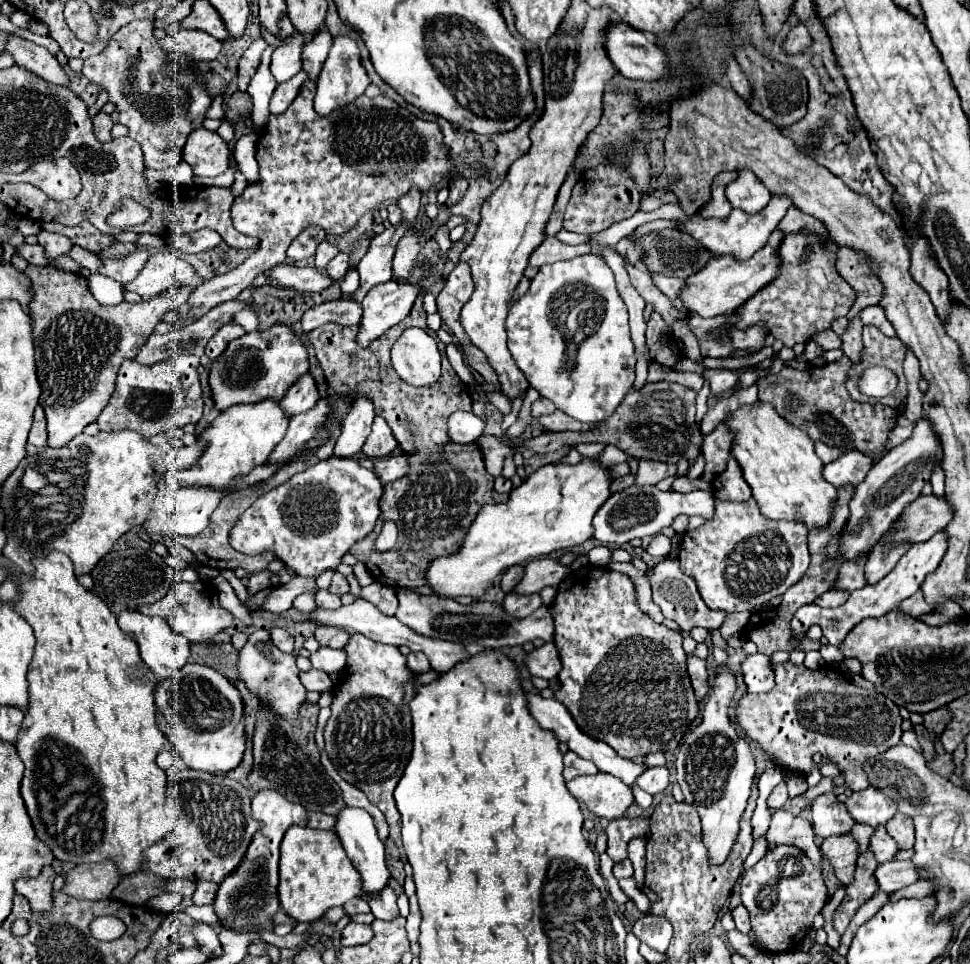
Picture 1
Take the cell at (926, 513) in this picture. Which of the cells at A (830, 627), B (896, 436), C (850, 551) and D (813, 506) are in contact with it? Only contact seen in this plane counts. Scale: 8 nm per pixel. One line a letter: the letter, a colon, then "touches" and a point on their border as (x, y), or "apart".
A: touches (930, 537)
B: apart
C: touches (909, 504)
D: apart

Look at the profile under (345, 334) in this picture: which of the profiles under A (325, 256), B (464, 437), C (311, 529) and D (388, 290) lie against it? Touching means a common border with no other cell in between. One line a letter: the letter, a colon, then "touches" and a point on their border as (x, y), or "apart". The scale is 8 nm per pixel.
A: apart
B: touches (447, 432)
C: touches (299, 472)
D: touches (389, 328)

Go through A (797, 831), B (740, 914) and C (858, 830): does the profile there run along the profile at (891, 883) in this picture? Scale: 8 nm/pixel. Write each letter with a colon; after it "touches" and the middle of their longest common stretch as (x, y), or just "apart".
A: apart
B: apart
C: apart

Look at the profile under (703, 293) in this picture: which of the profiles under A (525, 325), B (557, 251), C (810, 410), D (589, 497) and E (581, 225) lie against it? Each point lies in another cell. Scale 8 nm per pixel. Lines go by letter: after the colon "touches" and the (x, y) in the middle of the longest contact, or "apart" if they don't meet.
A: apart
B: apart
C: apart
D: apart
E: apart

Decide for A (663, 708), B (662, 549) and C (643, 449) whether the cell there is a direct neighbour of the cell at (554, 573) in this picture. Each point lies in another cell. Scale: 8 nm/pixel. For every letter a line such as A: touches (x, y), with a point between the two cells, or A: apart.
A: touches (564, 579)
B: apart
C: apart

